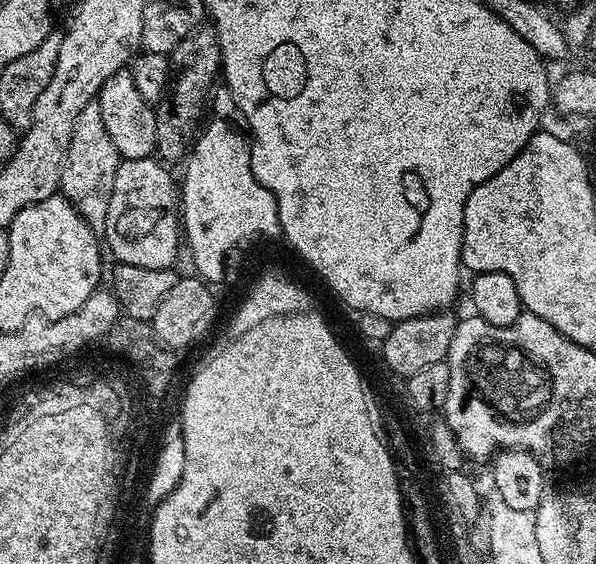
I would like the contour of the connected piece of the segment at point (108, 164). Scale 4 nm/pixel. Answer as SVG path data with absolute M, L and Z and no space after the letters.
M98 100L91 101L77 115L77 124L73 127L73 139L69 139L69 151L61 167L59 188L62 196L69 199L73 206L92 227L102 227L105 215L109 215L109 195L113 195L113 178L117 176L117 167L121 158L109 131L101 119L101 107Z

